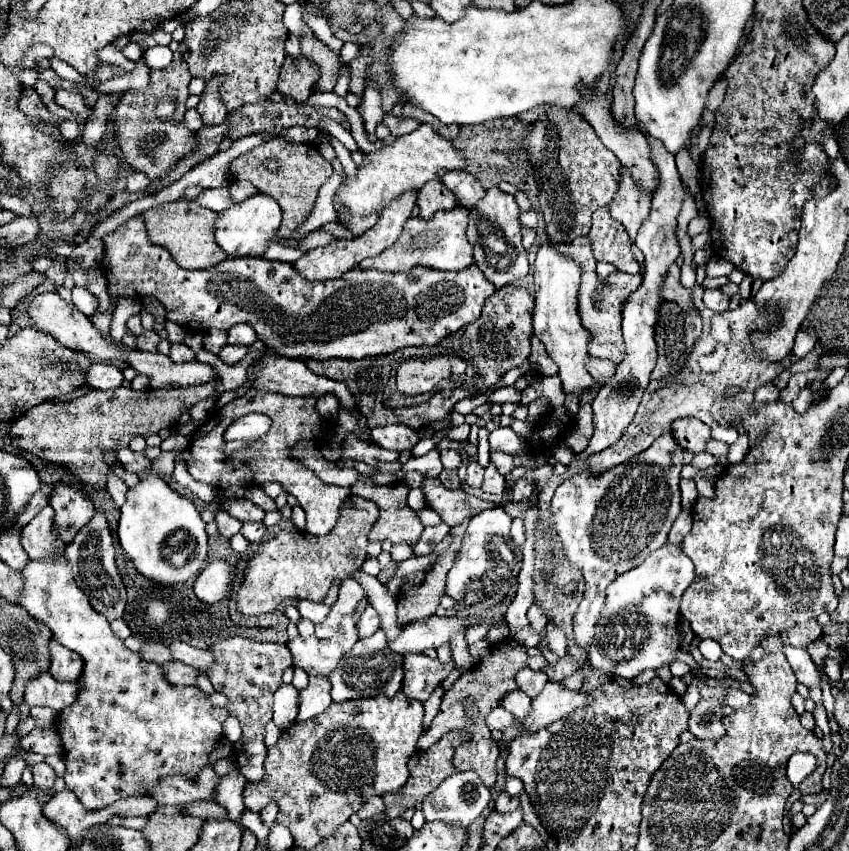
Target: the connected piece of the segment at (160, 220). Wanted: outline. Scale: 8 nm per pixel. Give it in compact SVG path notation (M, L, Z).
M180 199L174 203L166 203L166 205L154 207L150 211L144 211L142 215L144 215L146 227L148 227L150 241L166 247L180 267L210 269L226 259L224 251L218 247L218 243L214 243L214 223L218 219L216 211L204 209L194 201Z

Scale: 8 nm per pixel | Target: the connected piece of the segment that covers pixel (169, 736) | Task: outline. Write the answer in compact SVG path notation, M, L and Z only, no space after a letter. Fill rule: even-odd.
M48 555L38 561L30 561L22 575L26 579L26 587L22 591L20 605L26 607L34 619L48 625L60 645L76 651L84 661L82 679L76 683L76 701L70 707L64 707L56 721L56 731L62 737L62 757L66 763L66 787L76 793L86 809L102 809L130 795L148 795L158 781L170 775L194 779L194 775L208 765L208 755L222 739L222 723L226 721L228 711L214 707L208 695L198 687L170 685L162 675L160 665L144 661L140 659L140 653L126 649L122 639L112 633L110 623L90 607L86 595L72 577L66 557Z

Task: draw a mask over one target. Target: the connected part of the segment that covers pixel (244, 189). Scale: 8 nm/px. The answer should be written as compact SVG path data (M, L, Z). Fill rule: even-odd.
M236 181L230 185L230 195L236 203L240 203L242 199L248 199L250 195L256 195L258 189L250 183L250 181Z

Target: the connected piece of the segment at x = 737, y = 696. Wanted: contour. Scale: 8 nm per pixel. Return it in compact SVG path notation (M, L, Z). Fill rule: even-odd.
M732 687L732 689L728 689L728 693L726 693L726 697L724 697L722 703L724 703L724 705L730 705L730 707L734 707L734 709L750 707L750 695L744 693L744 691L738 689L738 687Z

